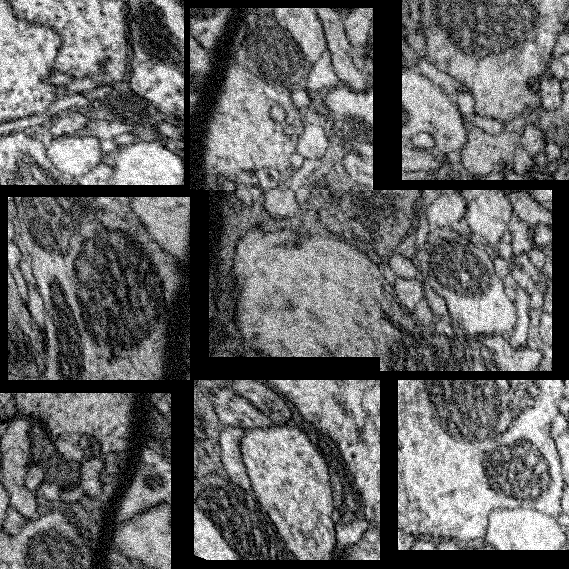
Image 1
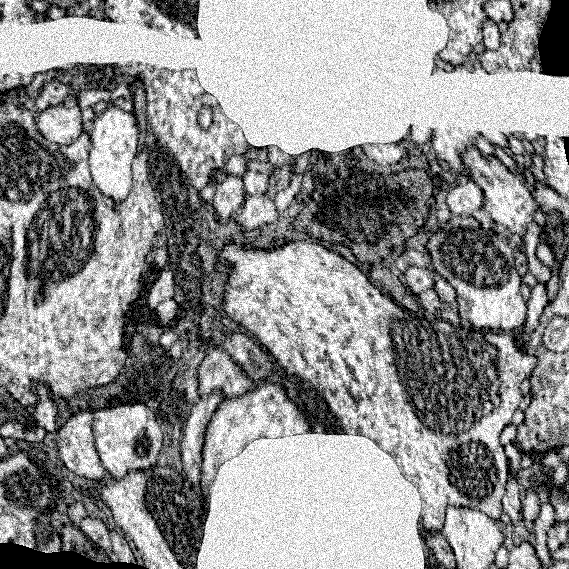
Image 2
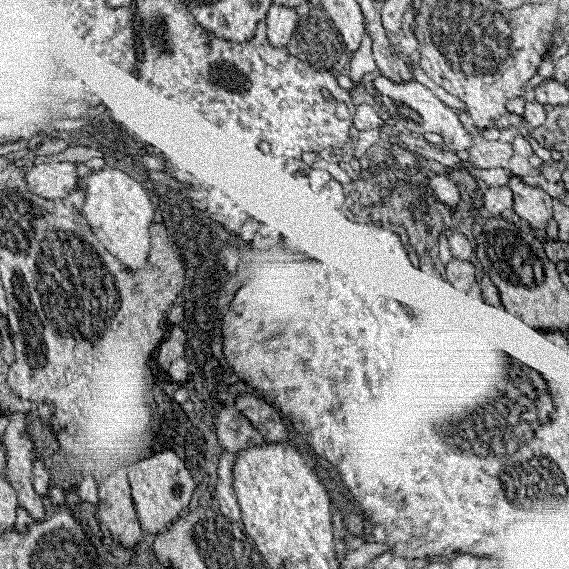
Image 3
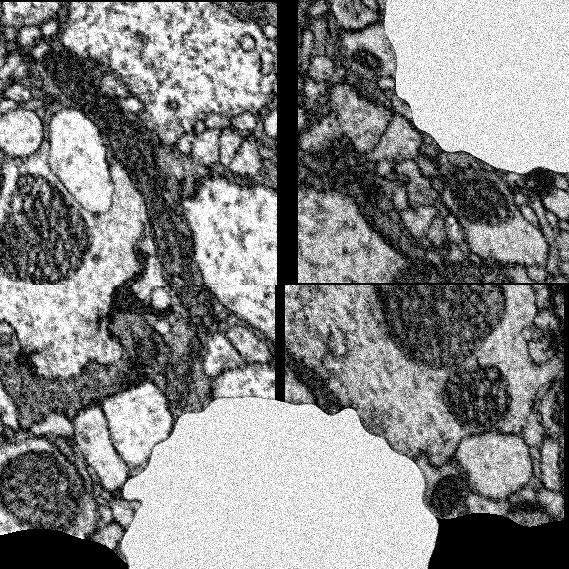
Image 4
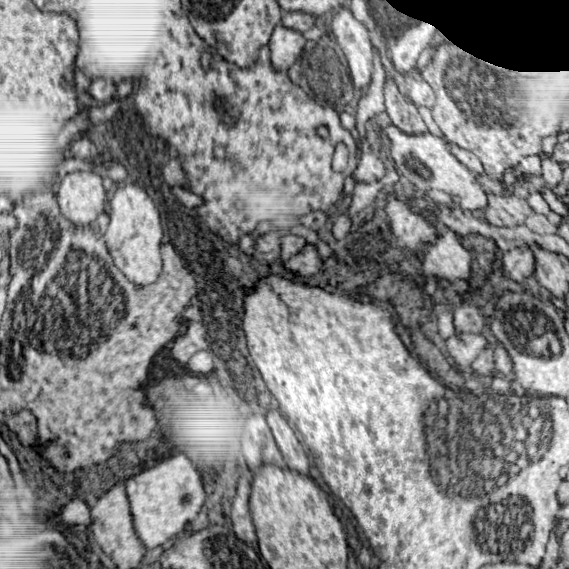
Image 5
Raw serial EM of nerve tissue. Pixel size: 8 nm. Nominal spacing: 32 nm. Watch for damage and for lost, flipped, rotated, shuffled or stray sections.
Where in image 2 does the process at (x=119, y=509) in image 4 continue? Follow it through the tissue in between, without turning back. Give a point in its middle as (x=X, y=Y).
(x=121, y=549)

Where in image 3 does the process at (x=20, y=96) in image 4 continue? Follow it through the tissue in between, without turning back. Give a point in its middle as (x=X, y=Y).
(x=53, y=146)

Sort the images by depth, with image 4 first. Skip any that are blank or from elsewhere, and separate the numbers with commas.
4, 5, 3, 1, 2

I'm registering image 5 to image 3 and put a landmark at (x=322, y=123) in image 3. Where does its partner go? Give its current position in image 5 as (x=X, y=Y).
(x=313, y=178)

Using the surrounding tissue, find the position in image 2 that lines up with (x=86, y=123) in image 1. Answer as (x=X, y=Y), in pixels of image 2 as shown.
(x=68, y=95)

